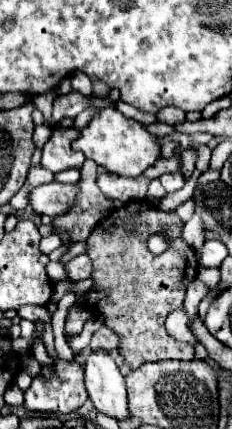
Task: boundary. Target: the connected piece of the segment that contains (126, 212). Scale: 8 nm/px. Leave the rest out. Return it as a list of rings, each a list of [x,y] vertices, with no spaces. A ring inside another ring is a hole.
[[[130,201],[120,209],[112,209],[86,239],[86,255],[92,259],[94,285],[80,303],[92,313],[100,313],[104,325],[120,337],[118,351],[132,369],[148,361],[194,359],[194,343],[176,341],[164,327],[168,313],[182,307],[186,287],[198,271],[194,249],[182,241],[182,227],[184,221],[180,221],[176,211],[166,213],[148,201]],[[152,233],[166,233],[172,239],[170,249],[162,255],[152,255],[146,249],[146,239]]]

